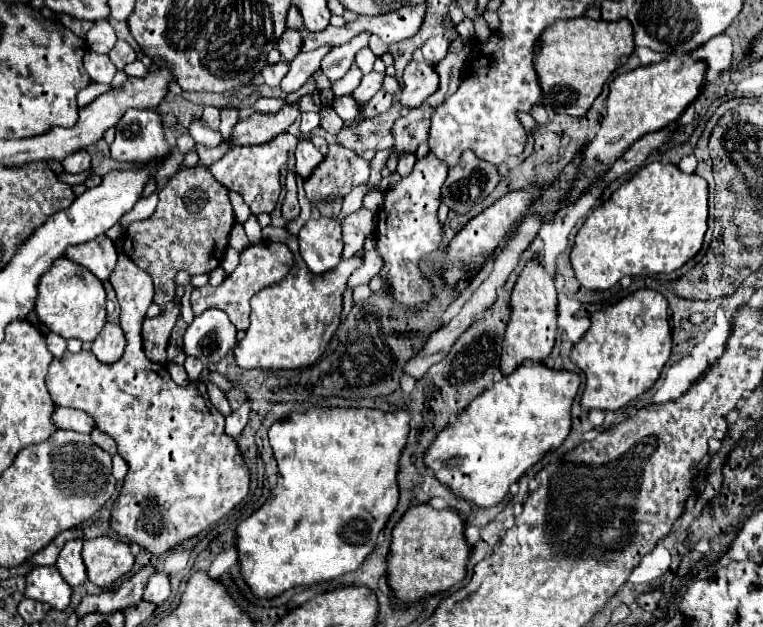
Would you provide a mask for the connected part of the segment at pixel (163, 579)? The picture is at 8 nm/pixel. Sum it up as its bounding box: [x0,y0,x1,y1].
[144,572,170,604]

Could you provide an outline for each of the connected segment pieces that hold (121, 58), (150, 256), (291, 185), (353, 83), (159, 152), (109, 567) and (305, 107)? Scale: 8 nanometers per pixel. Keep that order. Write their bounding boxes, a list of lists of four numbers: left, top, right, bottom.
[[110,40,136,70],[122,168,234,364],[282,170,300,220],[331,64,362,97],[110,110,170,164],[82,536,134,588],[298,94,322,112]]

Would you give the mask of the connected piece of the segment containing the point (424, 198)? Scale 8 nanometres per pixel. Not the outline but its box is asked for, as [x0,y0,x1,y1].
[376,152,448,308]

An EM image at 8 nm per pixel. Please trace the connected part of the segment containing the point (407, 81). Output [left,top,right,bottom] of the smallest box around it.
[402,60,438,108]

